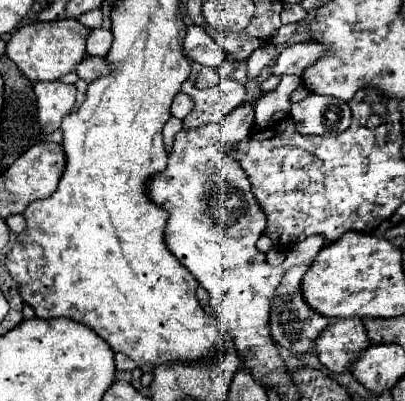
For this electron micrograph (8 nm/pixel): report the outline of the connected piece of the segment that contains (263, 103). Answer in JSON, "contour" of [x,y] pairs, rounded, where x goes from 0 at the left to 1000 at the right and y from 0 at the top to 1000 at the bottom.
{"contour":[[[701,187],[691,212],[657,232],[649,242],[642,242],[627,267],[627,282],[632,282],[632,317],[637,322],[652,322],[667,312],[672,302],[672,287],[677,282],[701,282],[711,287],[716,277],[716,232],[746,207],[741,187]]]}

